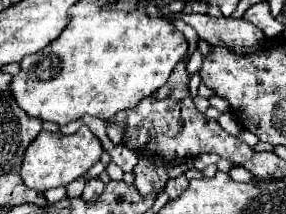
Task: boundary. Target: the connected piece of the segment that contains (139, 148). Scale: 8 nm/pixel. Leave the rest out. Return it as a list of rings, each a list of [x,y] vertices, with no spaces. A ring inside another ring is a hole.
[[[183,58],[183,62],[179,62],[179,66],[171,72],[167,86],[159,88],[139,106],[131,110],[121,110],[115,118],[109,120],[109,124],[121,124],[125,128],[121,144],[127,144],[139,158],[137,166],[133,168],[133,184],[143,196],[159,194],[163,190],[163,184],[169,180],[167,168],[179,158],[193,158],[203,152],[215,152],[233,164],[243,164],[253,156],[253,150],[245,142],[225,132],[217,124],[217,120],[209,120],[195,108],[193,96],[189,92],[189,74],[185,70],[185,62],[187,60]],[[147,156],[151,160],[147,160]]]

